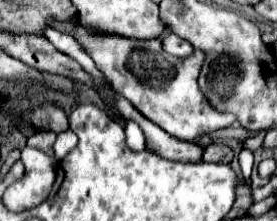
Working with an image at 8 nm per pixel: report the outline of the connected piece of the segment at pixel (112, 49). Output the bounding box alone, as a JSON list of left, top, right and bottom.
[53,21,235,143]

